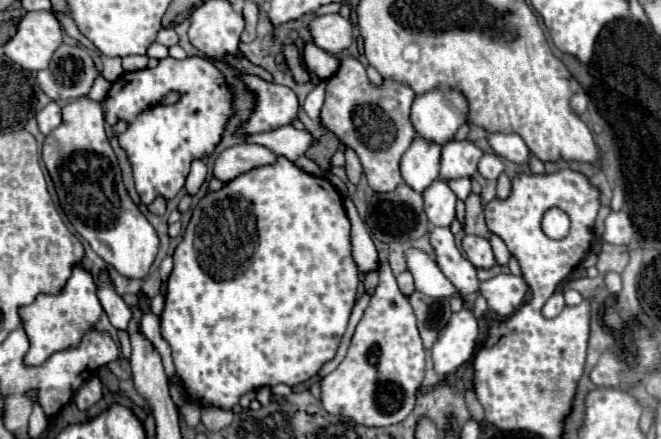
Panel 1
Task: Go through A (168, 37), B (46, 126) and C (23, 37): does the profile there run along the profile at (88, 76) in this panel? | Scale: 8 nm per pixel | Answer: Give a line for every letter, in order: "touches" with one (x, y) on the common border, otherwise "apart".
A: apart
B: touches (55, 100)
C: touches (51, 57)

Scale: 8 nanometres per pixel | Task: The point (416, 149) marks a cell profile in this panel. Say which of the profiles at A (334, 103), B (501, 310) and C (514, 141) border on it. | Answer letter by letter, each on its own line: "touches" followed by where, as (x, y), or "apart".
A: touches (401, 157)
B: apart
C: apart

